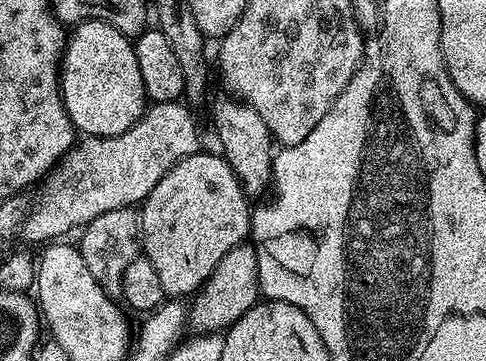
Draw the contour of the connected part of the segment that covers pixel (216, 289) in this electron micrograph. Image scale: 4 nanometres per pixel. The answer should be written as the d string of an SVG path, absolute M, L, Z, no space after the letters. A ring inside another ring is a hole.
M252 244L235 246L218 260L218 268L204 281L188 314L188 325L197 335L220 334L236 323L261 297L258 256ZM196 329L196 330L195 330Z

